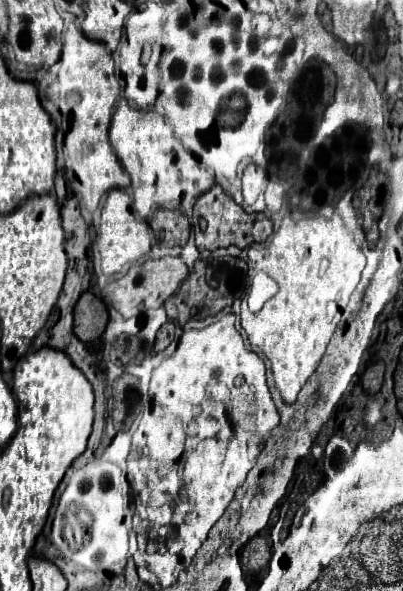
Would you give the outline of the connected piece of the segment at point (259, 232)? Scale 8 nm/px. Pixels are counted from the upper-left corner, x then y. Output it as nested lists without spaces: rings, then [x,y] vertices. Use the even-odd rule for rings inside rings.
[[[214,187],[212,191],[204,193],[194,205],[192,233],[194,233],[194,243],[200,251],[204,249],[216,251],[220,247],[230,247],[230,245],[246,249],[252,243],[264,243],[272,235],[272,221],[264,213],[246,213],[228,195],[224,195],[222,189]]]

